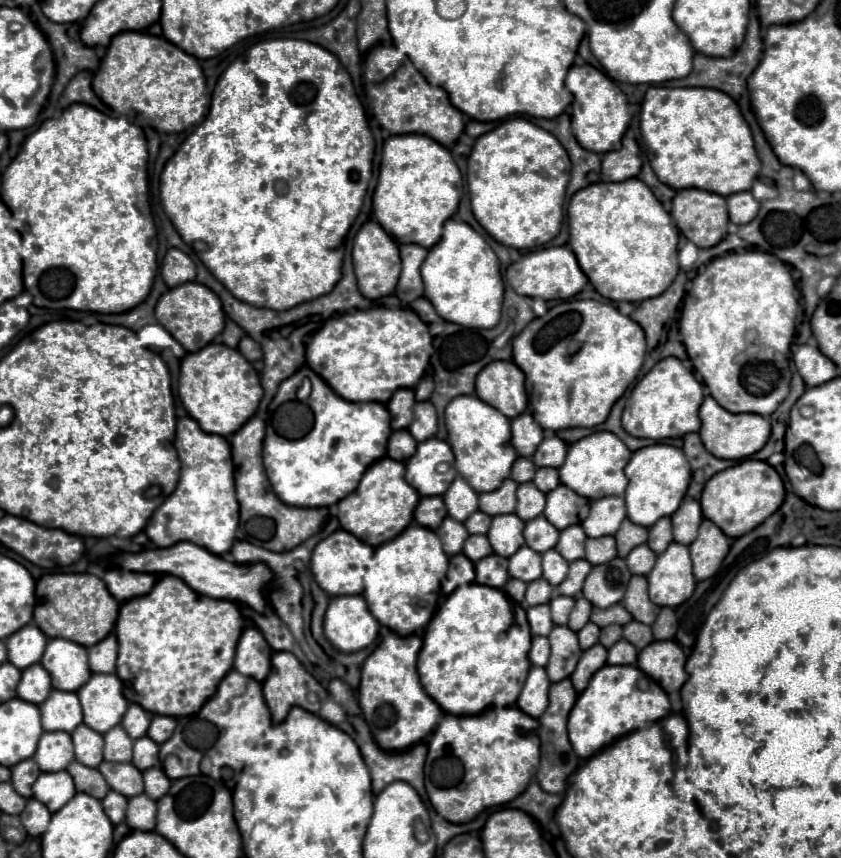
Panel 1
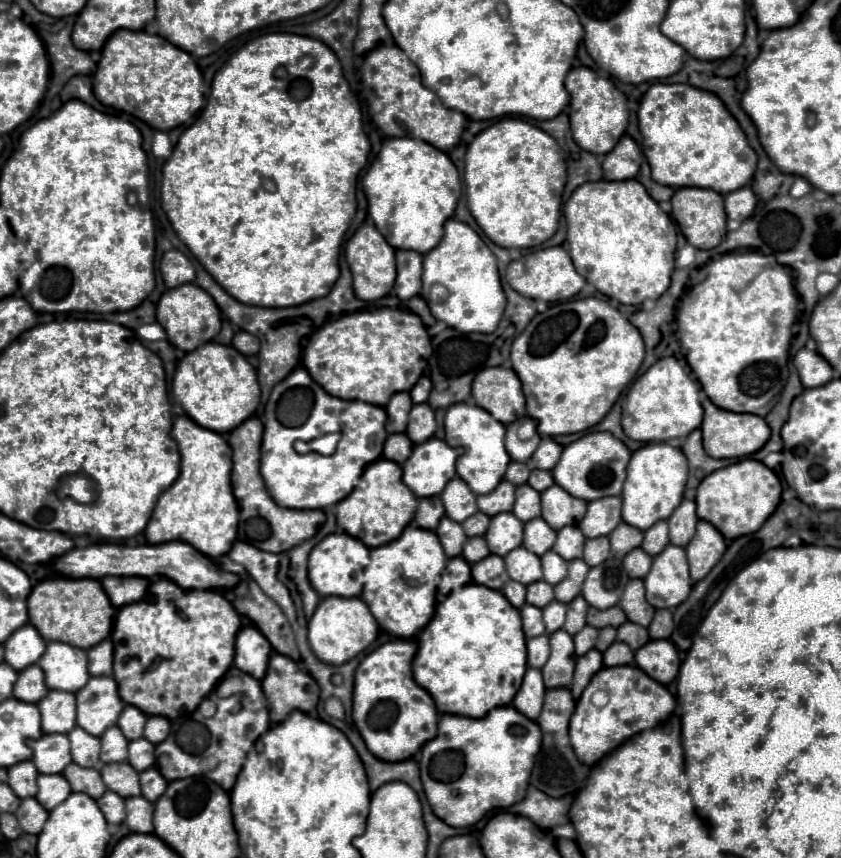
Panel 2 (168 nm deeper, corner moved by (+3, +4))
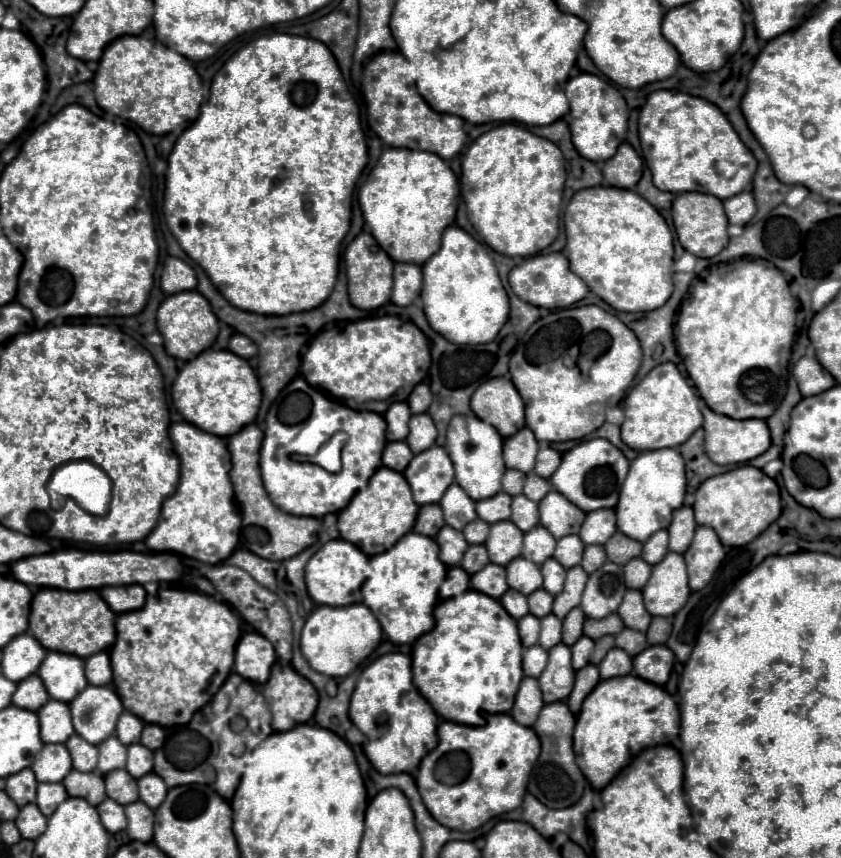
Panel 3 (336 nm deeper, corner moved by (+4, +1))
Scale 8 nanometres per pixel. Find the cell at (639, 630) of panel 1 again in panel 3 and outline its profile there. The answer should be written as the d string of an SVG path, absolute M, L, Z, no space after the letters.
M624 628L620 634L616 634L616 648L628 652L630 656L636 656L640 654L644 648L648 646L646 642L646 636L638 630L630 630L630 628Z

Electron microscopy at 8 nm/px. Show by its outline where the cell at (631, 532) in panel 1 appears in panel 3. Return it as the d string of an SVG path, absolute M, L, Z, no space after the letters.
M616 532L614 538L610 538L610 542L606 542L604 550L606 550L606 556L608 556L610 562L614 562L618 566L624 566L632 558L640 556L642 544L632 540L632 538L628 538L628 536L624 536L622 532Z

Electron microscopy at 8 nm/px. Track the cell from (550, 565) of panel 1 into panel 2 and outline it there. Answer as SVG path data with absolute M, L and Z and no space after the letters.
M547 551L541 557L541 565L543 565L543 579L551 585L555 585L567 577L567 561L563 557L559 557L555 551Z

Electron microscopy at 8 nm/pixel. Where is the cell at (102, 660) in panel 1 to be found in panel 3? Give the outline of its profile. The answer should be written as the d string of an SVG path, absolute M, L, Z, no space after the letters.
M98 652L90 658L86 658L86 678L88 678L88 684L94 684L94 686L112 684L110 658L106 652Z

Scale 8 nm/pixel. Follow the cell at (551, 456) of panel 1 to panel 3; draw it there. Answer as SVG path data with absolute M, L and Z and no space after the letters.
M542 448L538 452L538 458L536 458L536 468L534 472L542 478L550 478L554 474L554 470L560 466L560 454L554 450L554 448Z

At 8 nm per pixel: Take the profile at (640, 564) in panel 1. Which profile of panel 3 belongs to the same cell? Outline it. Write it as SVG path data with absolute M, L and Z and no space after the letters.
M634 558L624 566L624 578L626 578L626 586L632 590L642 590L650 578L650 570L652 566L646 564L642 558Z

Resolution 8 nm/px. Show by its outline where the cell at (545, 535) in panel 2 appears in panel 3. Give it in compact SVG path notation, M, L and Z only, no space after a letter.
M536 526L534 530L524 534L522 558L542 566L542 562L546 562L548 558L554 556L554 546L556 546L554 536L544 526Z

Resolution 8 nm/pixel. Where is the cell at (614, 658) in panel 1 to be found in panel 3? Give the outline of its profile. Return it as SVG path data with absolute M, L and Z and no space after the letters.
M612 648L604 660L598 666L600 670L600 678L608 680L608 678L616 678L616 676L626 676L632 672L632 658L618 648Z

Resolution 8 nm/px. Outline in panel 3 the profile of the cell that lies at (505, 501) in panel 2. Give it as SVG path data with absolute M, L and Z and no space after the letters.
M498 492L494 498L480 500L480 502L476 502L478 518L482 518L488 524L508 520L510 518L510 502L512 502L512 498L506 492Z

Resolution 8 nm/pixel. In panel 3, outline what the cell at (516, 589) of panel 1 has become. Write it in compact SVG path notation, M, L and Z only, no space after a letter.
M508 590L502 598L500 598L502 606L506 608L506 612L514 618L514 620L520 620L528 614L528 602L526 602L526 596L524 594L518 594L516 590Z

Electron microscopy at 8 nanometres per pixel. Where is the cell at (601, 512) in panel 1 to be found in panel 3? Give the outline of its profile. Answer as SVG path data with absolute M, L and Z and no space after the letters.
M594 510L586 514L586 520L580 528L580 538L584 544L606 544L608 538L616 532L616 514L614 510Z

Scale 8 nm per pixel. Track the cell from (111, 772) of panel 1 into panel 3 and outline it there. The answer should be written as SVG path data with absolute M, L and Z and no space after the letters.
M112 770L104 776L106 780L106 796L116 800L118 804L126 806L138 800L138 786L136 780L126 770Z

